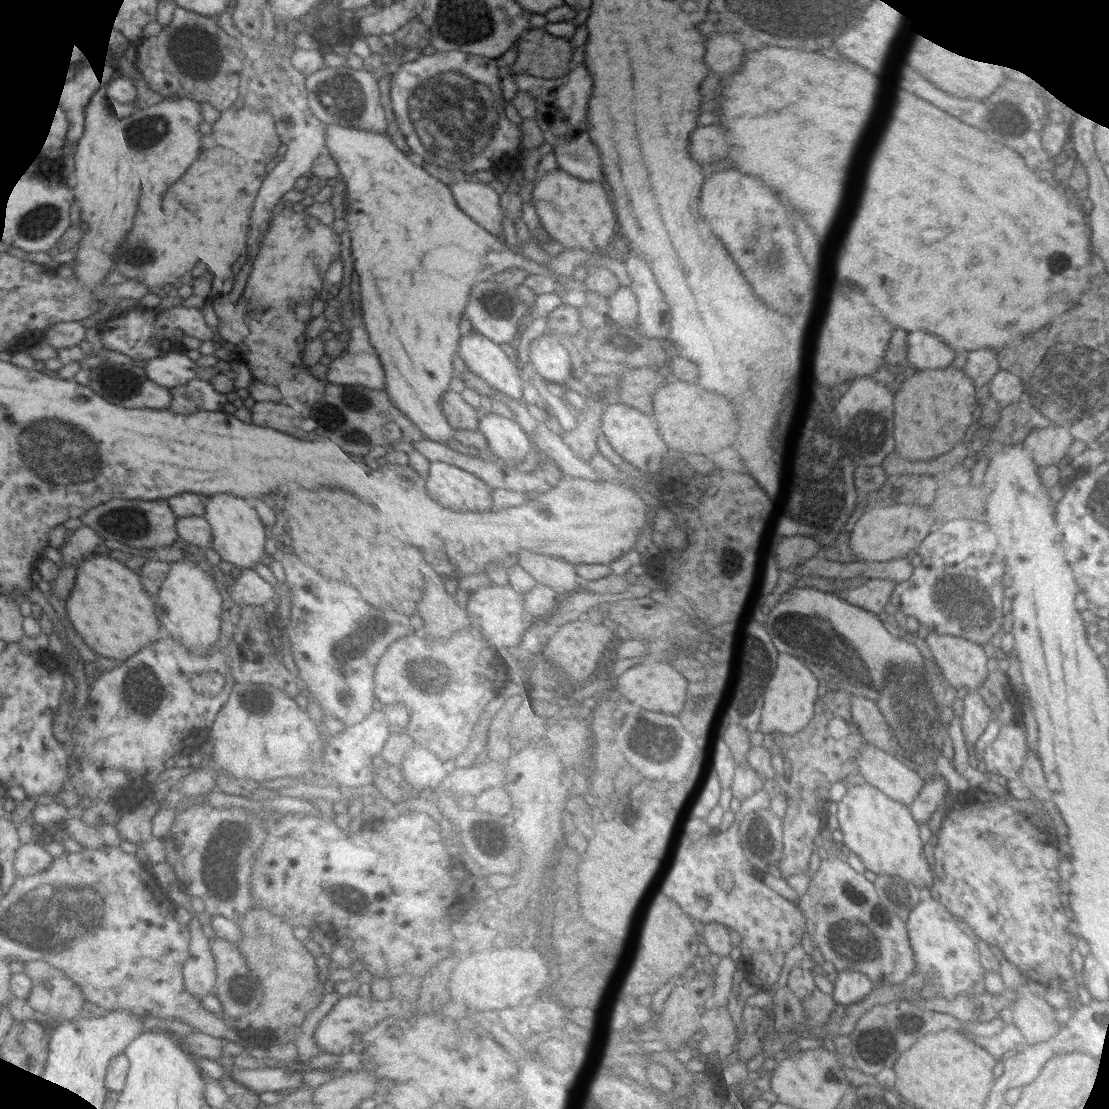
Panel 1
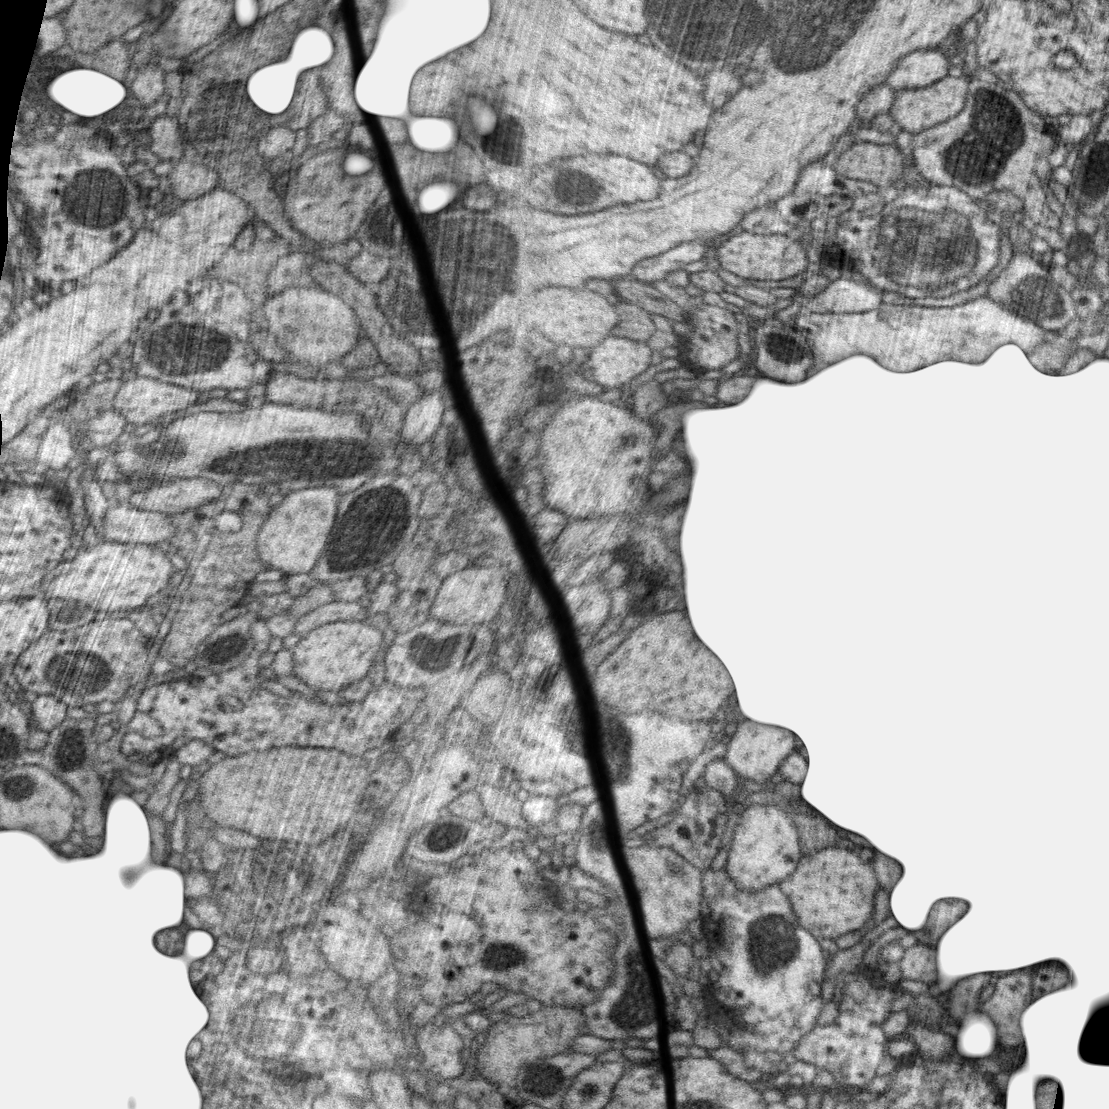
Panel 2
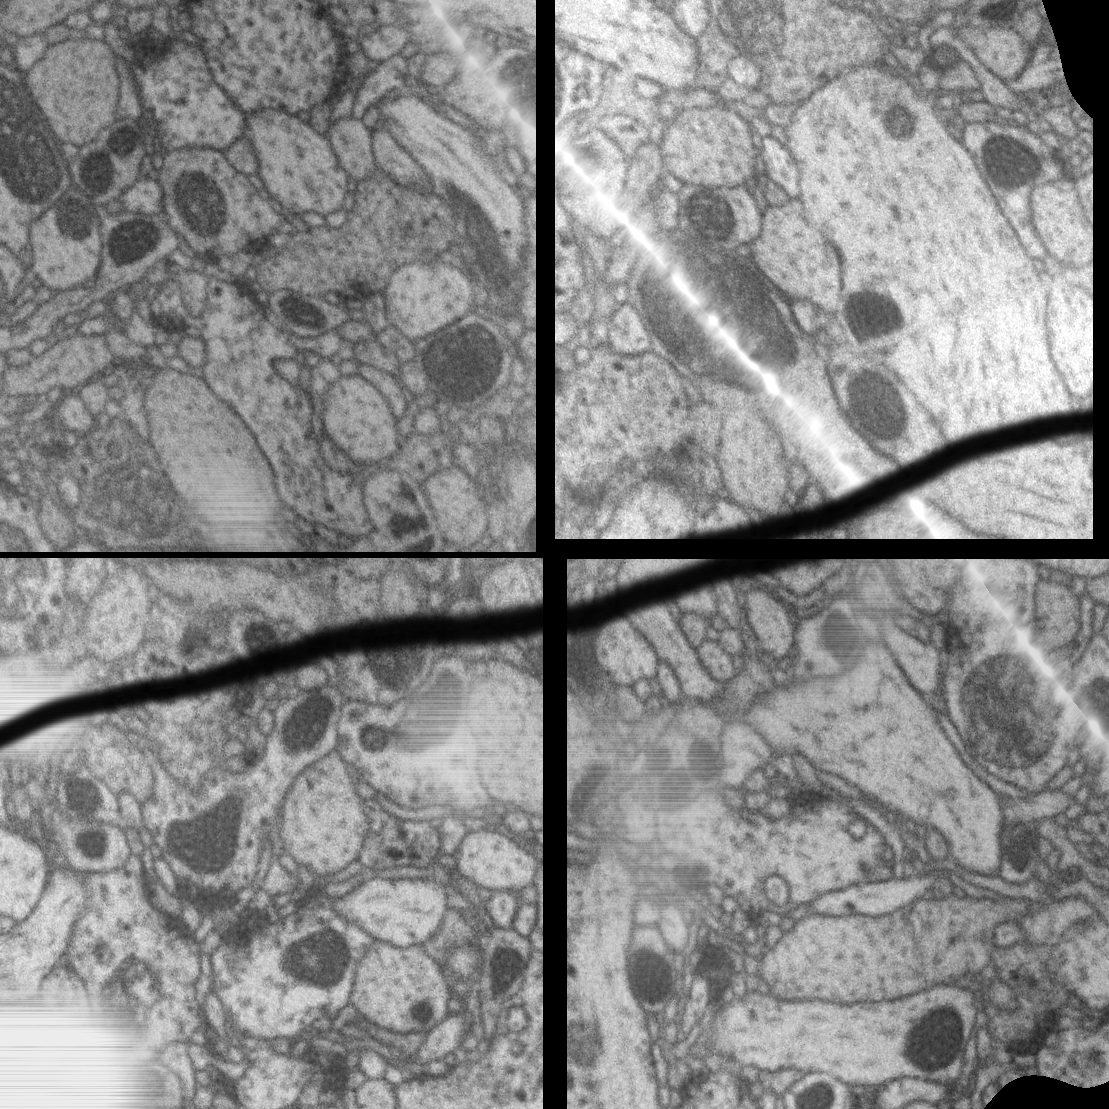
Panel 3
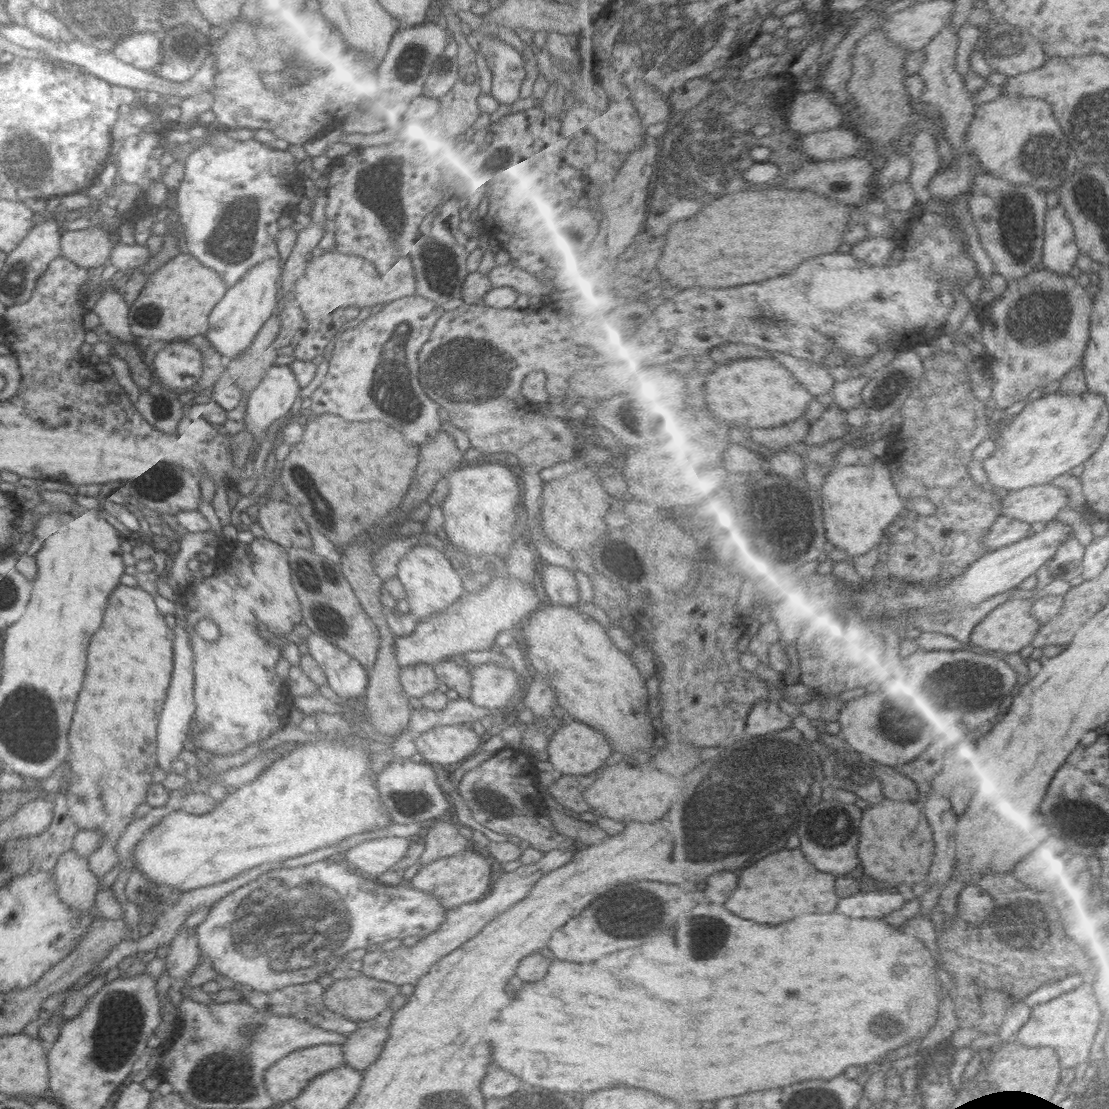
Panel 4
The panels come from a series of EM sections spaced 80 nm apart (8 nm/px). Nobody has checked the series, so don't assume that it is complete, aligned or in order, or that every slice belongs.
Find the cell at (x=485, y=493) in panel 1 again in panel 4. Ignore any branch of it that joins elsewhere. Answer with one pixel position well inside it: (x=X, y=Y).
(x=430, y=578)

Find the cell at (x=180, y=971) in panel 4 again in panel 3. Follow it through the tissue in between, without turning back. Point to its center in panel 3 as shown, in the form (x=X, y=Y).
(x=1021, y=855)

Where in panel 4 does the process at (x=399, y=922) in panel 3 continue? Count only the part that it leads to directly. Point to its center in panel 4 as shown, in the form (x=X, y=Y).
(x=234, y=321)

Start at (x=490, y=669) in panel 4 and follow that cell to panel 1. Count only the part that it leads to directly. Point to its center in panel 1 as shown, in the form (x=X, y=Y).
(x=506, y=438)

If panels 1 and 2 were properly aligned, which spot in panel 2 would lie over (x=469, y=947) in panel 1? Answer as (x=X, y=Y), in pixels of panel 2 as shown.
(x=388, y=930)

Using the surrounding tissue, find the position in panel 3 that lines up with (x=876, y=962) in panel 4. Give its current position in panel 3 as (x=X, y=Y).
(x=840, y=148)

